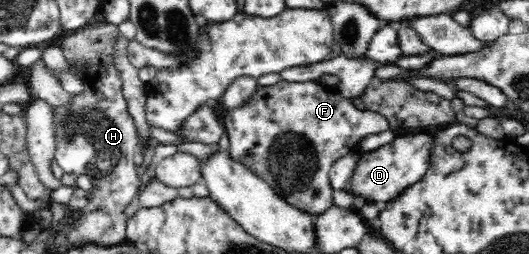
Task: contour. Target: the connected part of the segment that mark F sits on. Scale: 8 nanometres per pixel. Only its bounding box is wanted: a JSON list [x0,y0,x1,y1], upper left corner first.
[223,79,391,217]

